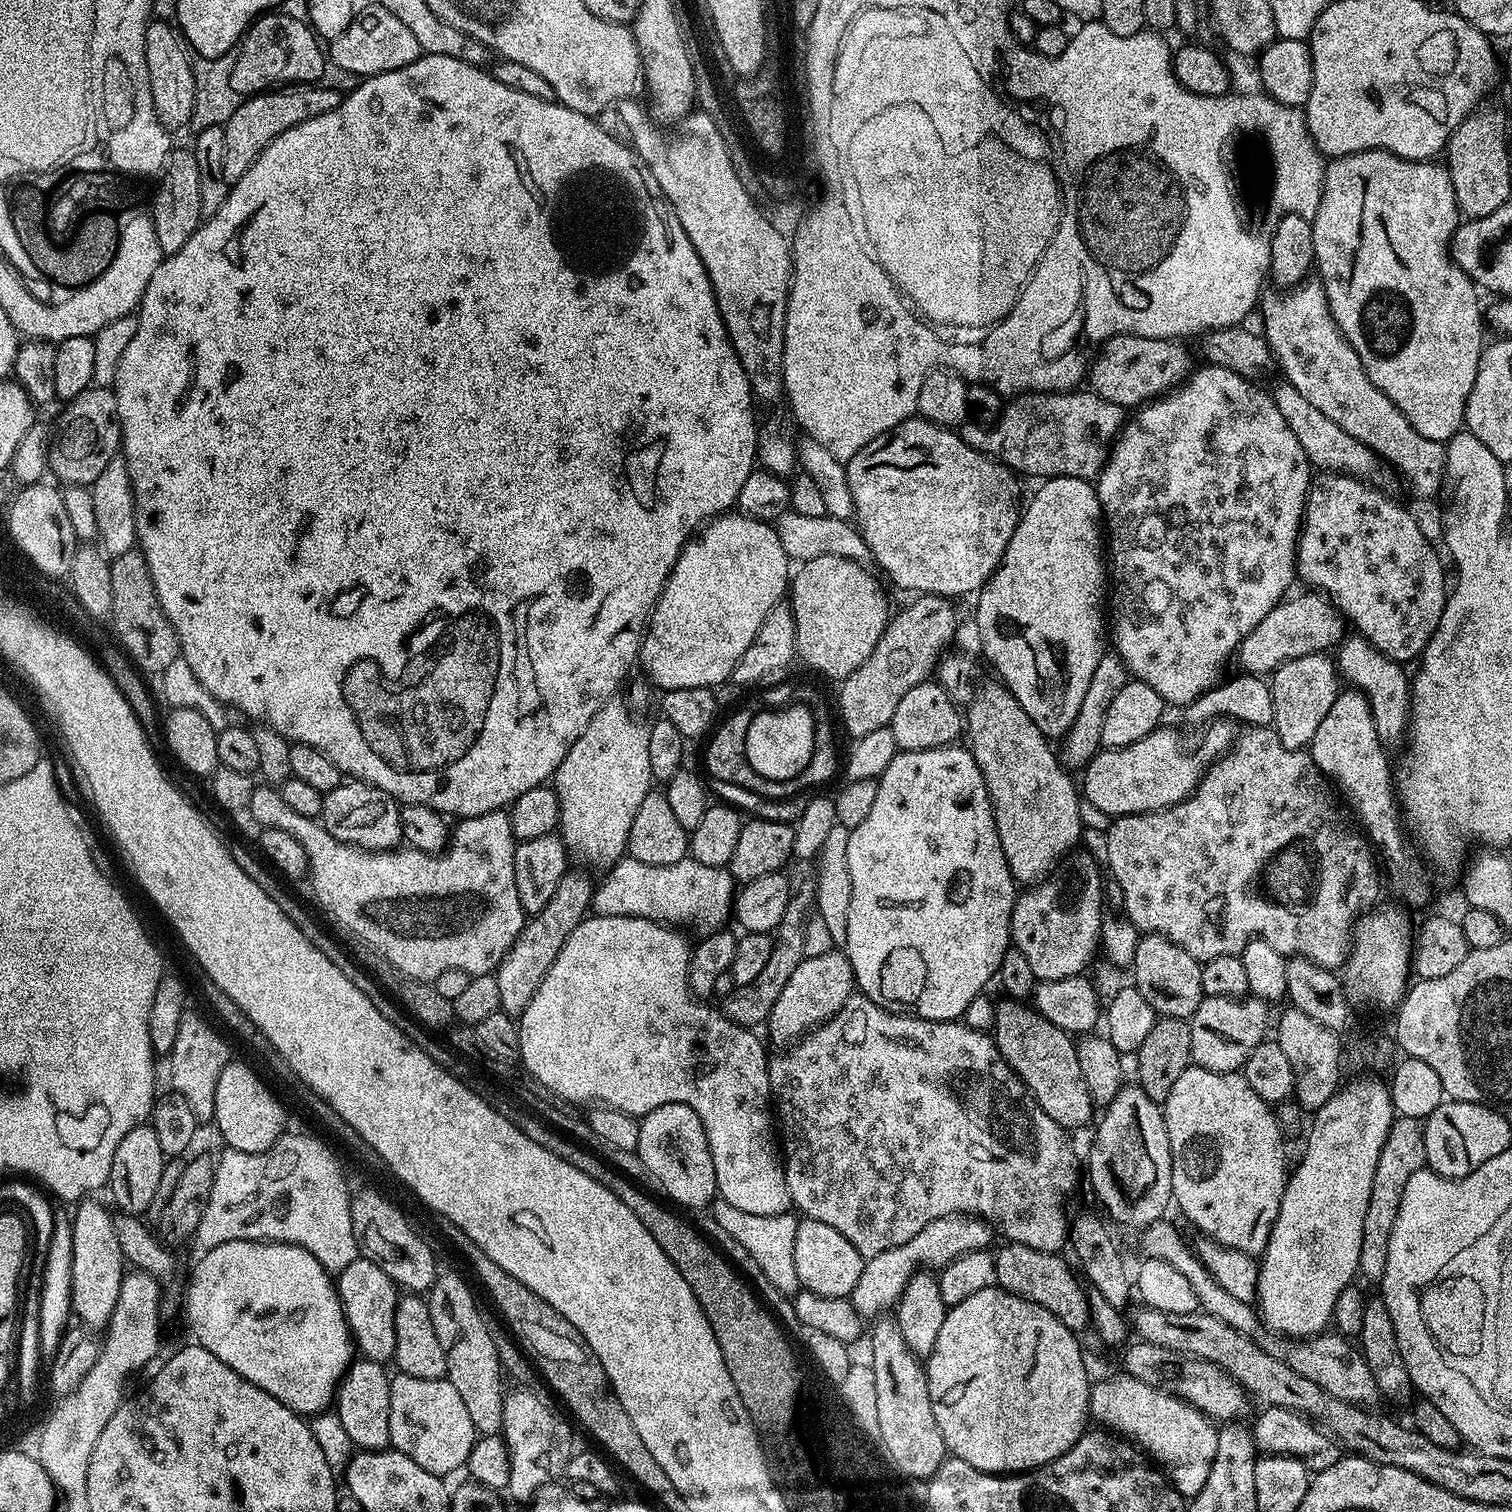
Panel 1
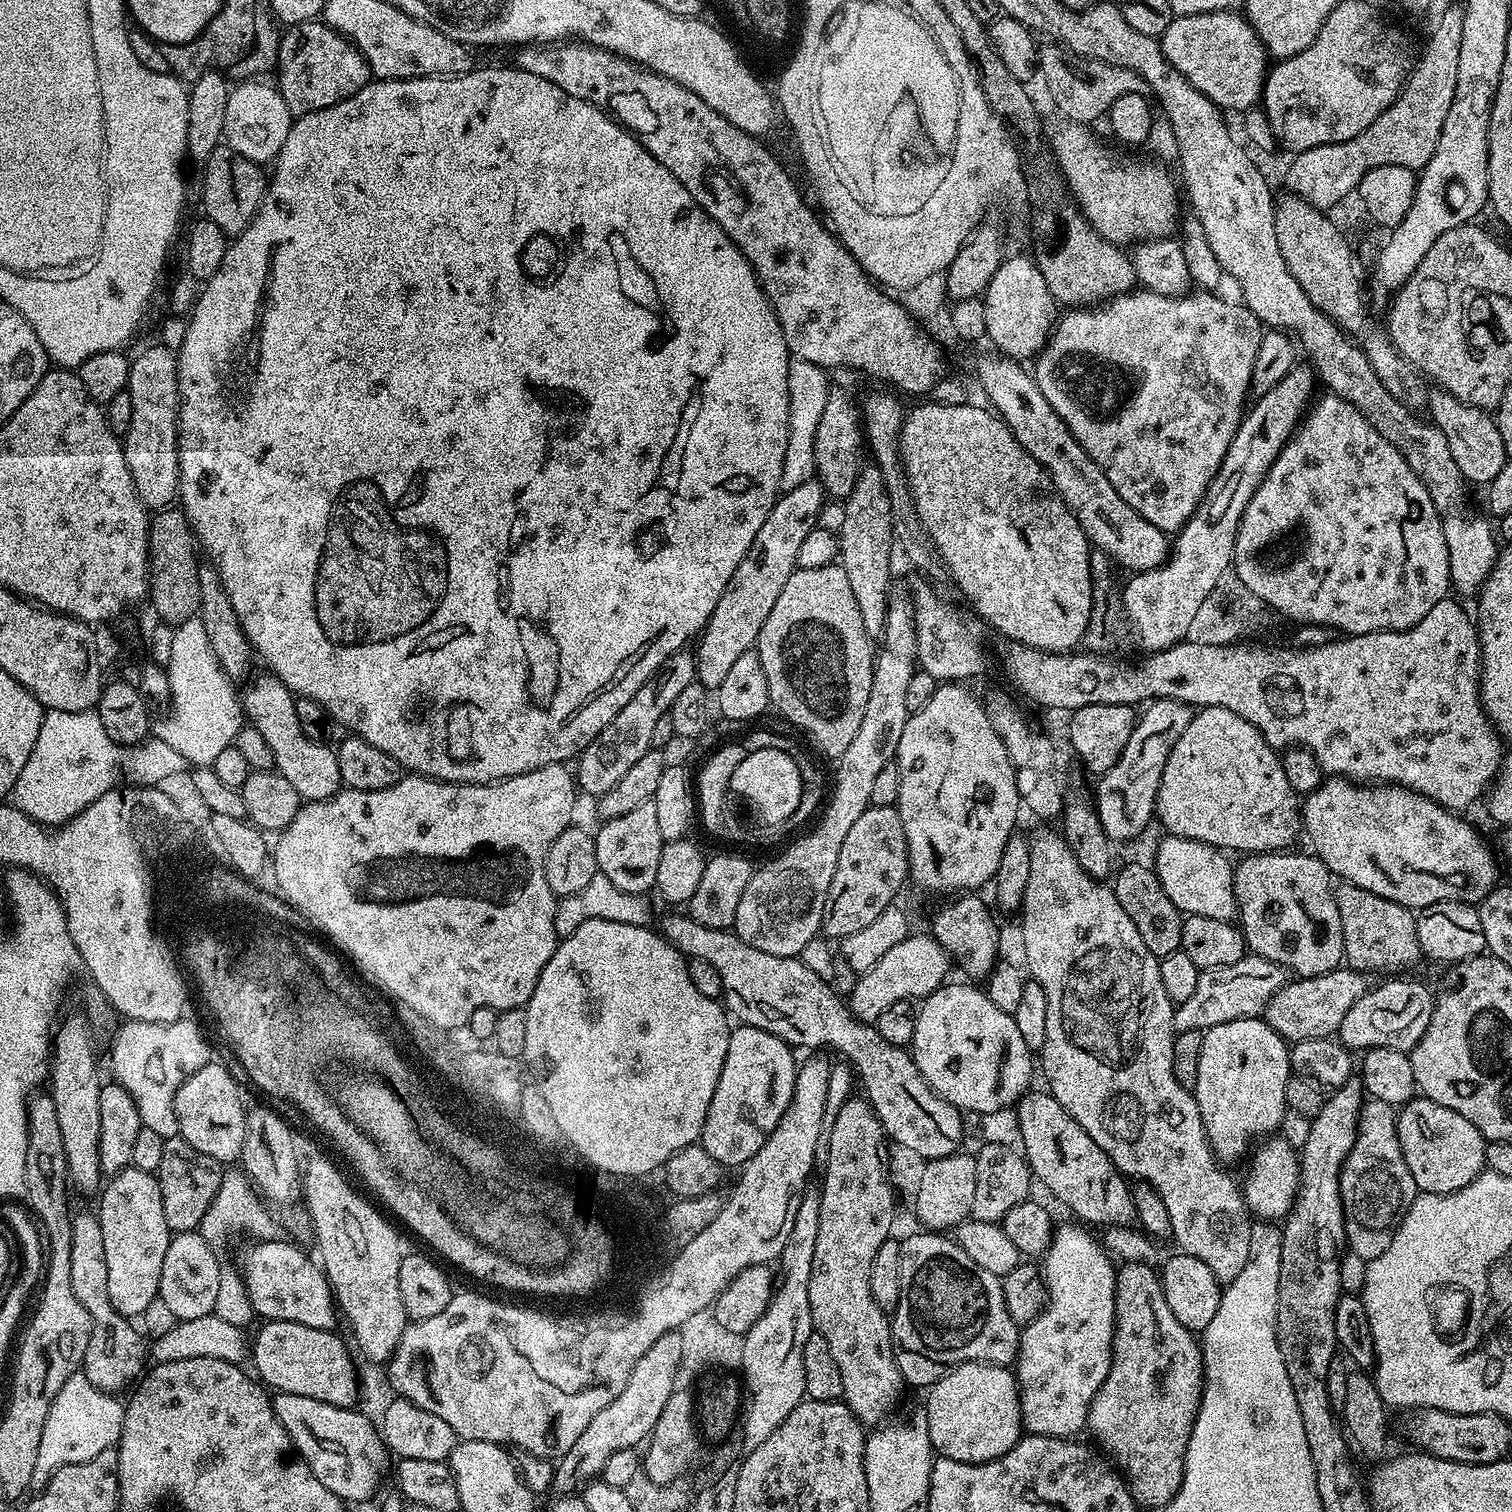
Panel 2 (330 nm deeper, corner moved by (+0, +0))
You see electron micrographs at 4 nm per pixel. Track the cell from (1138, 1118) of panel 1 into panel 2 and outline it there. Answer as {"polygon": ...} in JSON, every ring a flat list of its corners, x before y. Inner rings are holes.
{"polygon":[[1148,1262,1121,1265,1116,1273,1116,1336,1112,1339,1112,1365,1106,1382,1102,1382,1092,1400,1086,1428,1096,1435,1099,1447,1122,1473,1137,1505,1160,1510,1176,1497,1184,1481,1186,1450,1200,1396,1204,1393,1204,1354,1197,1337,1182,1326,1182,1322,1174,1318,1170,1306,1166,1306,1166,1294,1157,1269,1152,1269]]}

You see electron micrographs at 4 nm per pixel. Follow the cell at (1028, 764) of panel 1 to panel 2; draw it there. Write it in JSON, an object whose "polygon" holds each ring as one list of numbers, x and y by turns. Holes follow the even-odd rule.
{"polygon":[[1059,831,1056,832,1040,832,1035,837,1031,837,1028,845,1030,850,1030,878,1026,878,1026,894,1024,895,1024,902,1022,905,1022,917,1024,916,1024,956,1028,959,1027,971,1030,973,1031,979,1036,980,1041,986,1042,990,1046,990,1046,1042,1042,1049,1044,1055,1044,1076,1048,1079,1046,1084,1047,1091,1052,1093,1053,1098,1058,1101,1066,1110,1066,1114,1070,1114,1070,1118,1074,1118,1074,1122,1078,1122,1078,1126,1082,1126,1082,1130,1086,1130,1086,1134,1090,1134,1090,1138,1094,1138,1094,1142,1098,1142,1098,1146,1102,1146,1102,1150,1110,1158,1110,1162,1114,1162,1114,1166,1120,1172,1124,1173,1125,1177,1131,1178,1136,1182,1143,1182,1154,1186,1154,1190,1162,1198,1162,1202,1166,1202,1166,1210,1170,1210,1170,1222,1172,1223,1172,1236,1181,1253,1186,1256,1193,1256,1202,1262,1206,1262,1206,1266,1210,1266,1210,1270,1214,1270,1216,1279,1221,1282,1227,1282,1238,1278,1238,1274,1242,1274,1242,1266,1246,1266,1246,1258,1250,1258,1250,1234,1252,1233,1253,1221,1250,1219,1250,1213,1247,1204,1244,1202,1244,1193,1236,1184,1223,1172,1221,1161,1216,1159,1216,1154,1212,1150,1212,1144,1208,1141,1206,1134,1206,1126,1202,1122,1202,1114,1198,1110,1198,1102,1195,1095,1189,1089,1183,1088,1178,1082,1178,1078,1174,1078,1174,1042,1176,1041,1176,1027,1172,1025,1172,1014,1174,1005,1172,999,1166,994,1165,988,1162,987,1162,974,1160,973,1160,961,1158,957,1146,948,1142,937,1138,932,1138,927,1134,926,1134,922,1130,920,1130,915,1119,905,1115,898,1113,889,1107,883,1095,880,1090,874,1086,874,1086,870,1082,870,1082,866,1078,866,1078,858,1072,853,1072,847,1064,841,1063,835]]}

